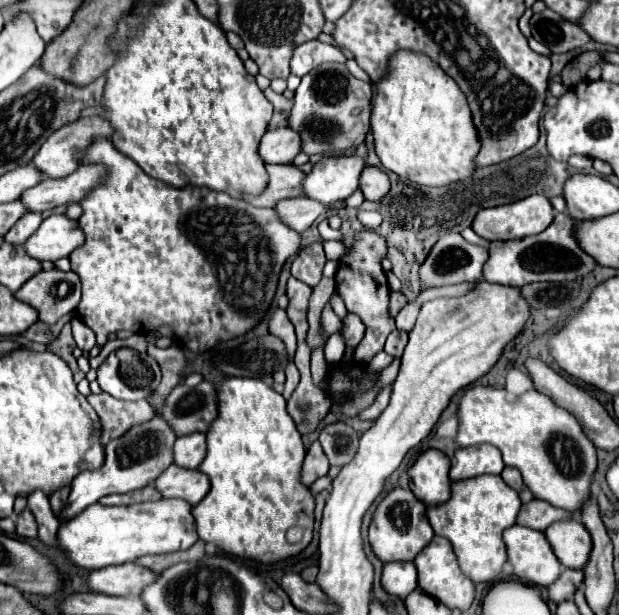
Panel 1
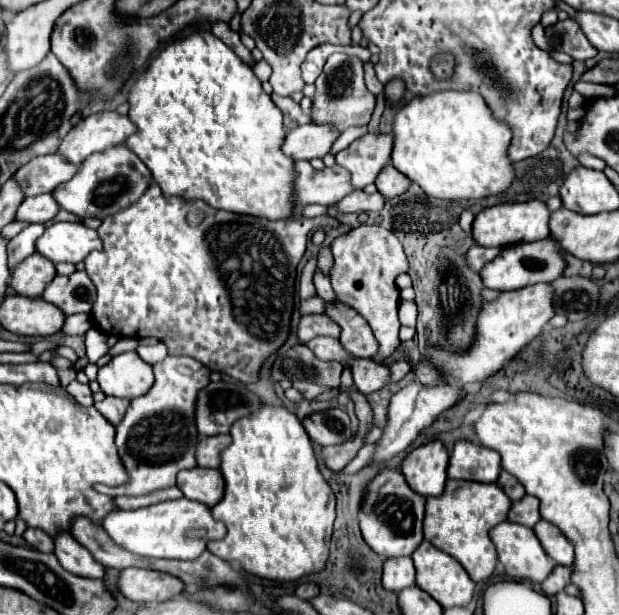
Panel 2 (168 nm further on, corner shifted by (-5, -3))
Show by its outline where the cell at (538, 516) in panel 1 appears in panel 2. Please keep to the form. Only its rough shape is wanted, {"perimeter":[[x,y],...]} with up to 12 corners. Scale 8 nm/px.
{"perimeter":[[525,495],[511,503],[507,521],[533,527],[541,519],[539,499]]}

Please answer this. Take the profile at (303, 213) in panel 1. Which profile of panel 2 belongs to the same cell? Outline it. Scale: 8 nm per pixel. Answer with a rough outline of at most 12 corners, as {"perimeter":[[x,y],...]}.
{"perimeter":[[353,191],[335,207],[343,213],[377,213],[385,205],[379,191]]}

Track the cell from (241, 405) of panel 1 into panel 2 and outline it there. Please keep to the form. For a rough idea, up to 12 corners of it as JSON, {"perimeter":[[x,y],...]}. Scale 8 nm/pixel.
{"perimeter":[[285,407],[233,423],[219,559],[297,581],[329,559],[335,495]]}

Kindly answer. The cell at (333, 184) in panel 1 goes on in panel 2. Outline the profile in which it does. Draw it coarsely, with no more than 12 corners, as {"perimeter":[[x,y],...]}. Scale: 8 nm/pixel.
{"perimeter":[[367,133],[337,153],[363,189],[389,165],[391,133]]}

